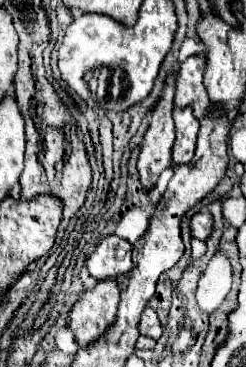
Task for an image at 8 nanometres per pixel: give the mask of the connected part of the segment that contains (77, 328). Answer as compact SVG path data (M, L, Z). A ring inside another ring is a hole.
M114 279L98 281L92 291L86 291L70 311L70 329L80 347L88 347L114 323L118 311L118 285Z

